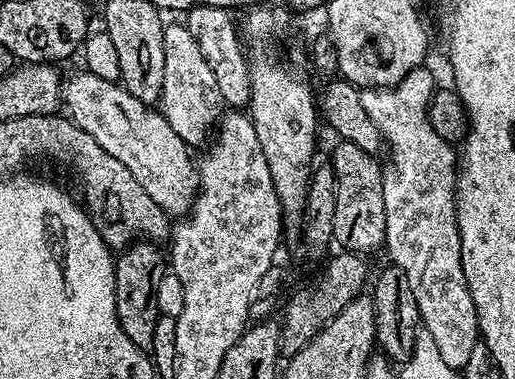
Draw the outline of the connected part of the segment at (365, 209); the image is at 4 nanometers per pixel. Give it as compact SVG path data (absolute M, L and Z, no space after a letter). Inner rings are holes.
M340 140L331 149L330 163L336 172L338 203L334 210L333 241L345 252L369 254L381 251L386 238L386 201L382 199L384 168L373 153L354 146L354 142Z

